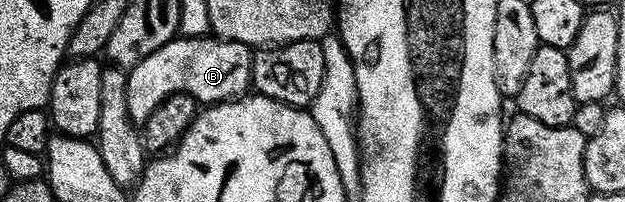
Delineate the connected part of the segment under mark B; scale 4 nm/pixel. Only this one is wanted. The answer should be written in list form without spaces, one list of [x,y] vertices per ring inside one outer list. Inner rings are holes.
[[[215,35],[203,37],[175,36],[158,51],[146,55],[128,75],[128,114],[130,119],[143,123],[170,95],[185,93],[205,106],[218,101],[235,101],[245,96],[252,84],[253,46],[237,41],[227,41]]]

